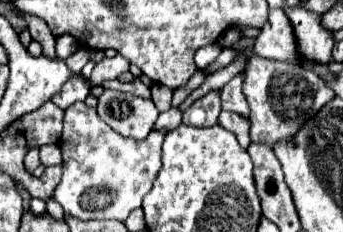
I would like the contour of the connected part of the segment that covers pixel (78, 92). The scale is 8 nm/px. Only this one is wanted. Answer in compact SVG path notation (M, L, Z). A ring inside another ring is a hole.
M72 76L72 78L62 86L62 90L52 98L52 102L54 102L58 108L66 110L66 108L72 106L74 102L86 100L88 92L90 92L88 82L86 82L82 76Z

